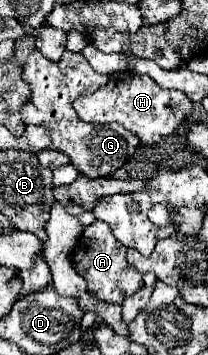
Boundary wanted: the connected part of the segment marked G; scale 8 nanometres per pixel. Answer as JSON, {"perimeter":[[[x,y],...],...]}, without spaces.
{"perimeter":[[[33,51],[23,67],[23,79],[31,83],[31,99],[21,107],[25,125],[43,125],[51,133],[53,149],[65,153],[73,167],[85,177],[97,179],[117,171],[129,157],[133,157],[139,139],[123,125],[91,125],[75,115],[73,101],[81,95],[93,95],[107,83],[107,75],[93,71],[81,53],[65,51],[59,61],[49,61],[41,51]]]}

